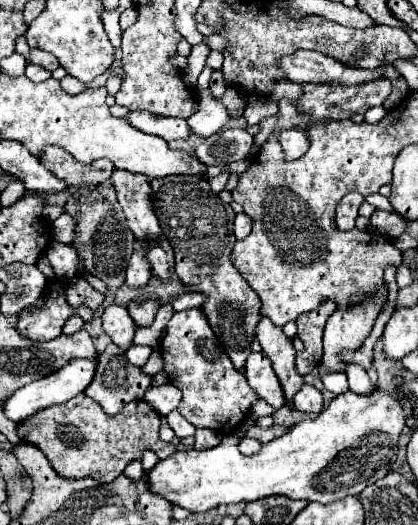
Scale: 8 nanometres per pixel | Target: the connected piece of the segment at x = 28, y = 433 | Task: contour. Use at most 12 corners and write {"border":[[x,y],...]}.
{"border":[[80,394],[18,424],[66,480],[118,478],[158,436],[144,400],[110,416]]}

